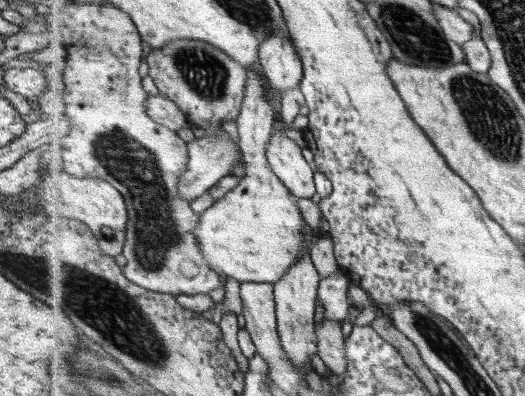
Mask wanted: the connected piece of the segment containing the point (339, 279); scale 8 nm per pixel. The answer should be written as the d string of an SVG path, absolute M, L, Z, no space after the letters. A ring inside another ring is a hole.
M341 269L330 278L321 280L318 299L324 308L324 318L339 322L347 320L353 304L347 294L351 280L354 279Z

